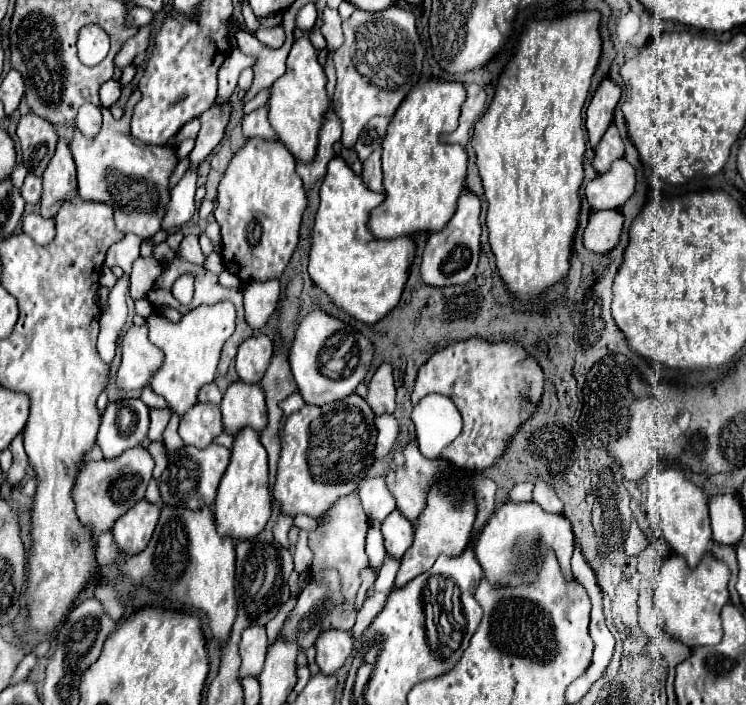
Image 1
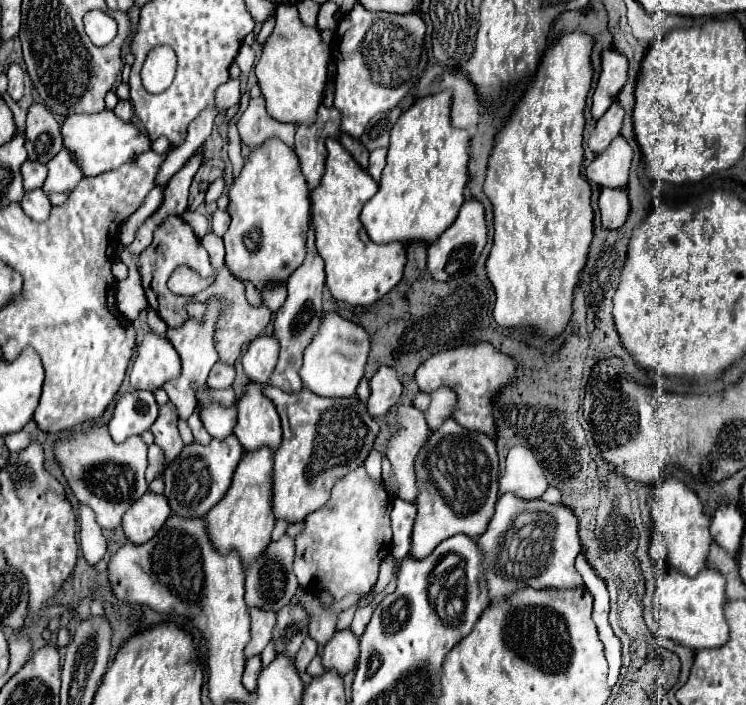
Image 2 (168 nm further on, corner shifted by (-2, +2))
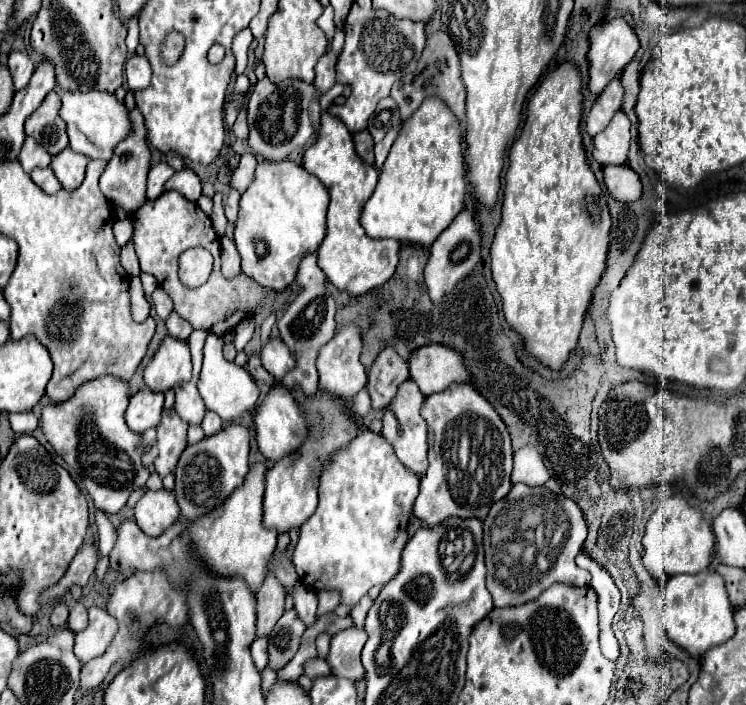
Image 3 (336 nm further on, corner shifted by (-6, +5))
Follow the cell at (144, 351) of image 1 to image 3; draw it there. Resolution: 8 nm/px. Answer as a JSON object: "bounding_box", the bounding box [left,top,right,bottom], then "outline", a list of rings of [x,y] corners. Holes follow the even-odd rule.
{"bounding_box":[145,338,191,392],"outline":[[[165,338],[145,368],[145,382],[153,392],[167,392],[191,380],[191,366],[189,344],[177,338]]]}

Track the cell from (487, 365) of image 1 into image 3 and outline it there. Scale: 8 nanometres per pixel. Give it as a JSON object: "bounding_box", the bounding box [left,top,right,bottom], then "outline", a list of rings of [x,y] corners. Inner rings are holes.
{"bounding_box":[409,344,471,396],"outline":[[[441,344],[417,348],[409,360],[409,372],[425,396],[431,392],[441,392],[453,382],[471,380],[471,374],[463,364],[463,356],[457,350]]]}

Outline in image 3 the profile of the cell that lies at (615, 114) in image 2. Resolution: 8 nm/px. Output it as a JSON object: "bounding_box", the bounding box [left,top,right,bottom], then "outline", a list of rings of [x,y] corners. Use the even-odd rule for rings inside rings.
{"bounding_box":[585,78,623,136],"outline":[[[619,78],[611,80],[611,84],[607,84],[607,88],[597,96],[591,112],[587,114],[587,120],[585,120],[585,128],[591,136],[599,134],[607,124],[609,120],[613,118],[613,114],[621,108],[623,104],[623,86],[619,82]]]}

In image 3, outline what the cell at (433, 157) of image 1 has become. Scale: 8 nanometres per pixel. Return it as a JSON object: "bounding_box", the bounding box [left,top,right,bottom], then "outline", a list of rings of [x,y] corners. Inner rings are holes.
{"bounding_box":[361,98,467,248],"outline":[[[427,98],[427,102],[403,122],[381,168],[379,184],[361,212],[361,226],[371,238],[395,238],[425,248],[435,242],[465,206],[467,182],[461,138],[459,122],[439,98]]]}

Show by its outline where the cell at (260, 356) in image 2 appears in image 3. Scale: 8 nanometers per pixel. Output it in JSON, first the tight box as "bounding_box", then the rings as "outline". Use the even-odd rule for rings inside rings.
{"bounding_box":[261,338,295,384],"outline":[[[271,338],[263,346],[261,362],[263,362],[263,368],[275,378],[277,384],[295,366],[295,358],[291,356],[291,350],[283,344],[281,338]]]}

